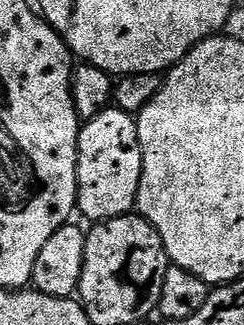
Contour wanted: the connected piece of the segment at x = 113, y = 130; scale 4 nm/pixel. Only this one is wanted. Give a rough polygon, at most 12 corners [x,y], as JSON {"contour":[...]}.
{"contour":[[107,107],[78,130],[79,214],[135,212],[138,123]]}

